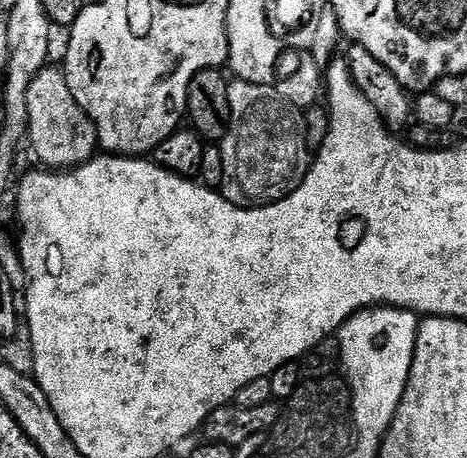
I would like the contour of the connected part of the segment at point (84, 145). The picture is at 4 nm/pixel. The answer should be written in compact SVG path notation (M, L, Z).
M44 67L31 81L27 91L27 110L30 115L28 144L33 144L33 153L49 171L68 171L87 163L98 152L97 132L90 119L75 103L71 87L67 87L64 72L57 67Z

